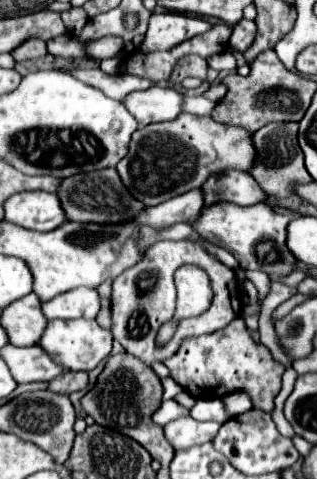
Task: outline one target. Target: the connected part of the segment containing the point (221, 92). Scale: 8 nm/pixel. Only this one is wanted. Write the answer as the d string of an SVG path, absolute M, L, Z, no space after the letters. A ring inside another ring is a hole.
M213 82L213 84L209 86L209 90L205 90L205 92L203 92L203 96L205 96L207 100L211 100L211 102L217 102L217 100L221 100L221 98L225 96L225 92L227 92L227 88L225 88L223 84Z

